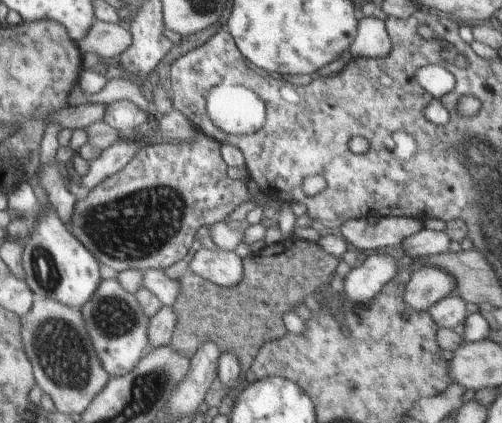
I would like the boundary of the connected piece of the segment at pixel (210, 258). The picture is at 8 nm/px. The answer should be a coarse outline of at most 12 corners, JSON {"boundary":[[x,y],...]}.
{"boundary":[[200,248],[190,271],[217,286],[241,281],[233,251]]}

